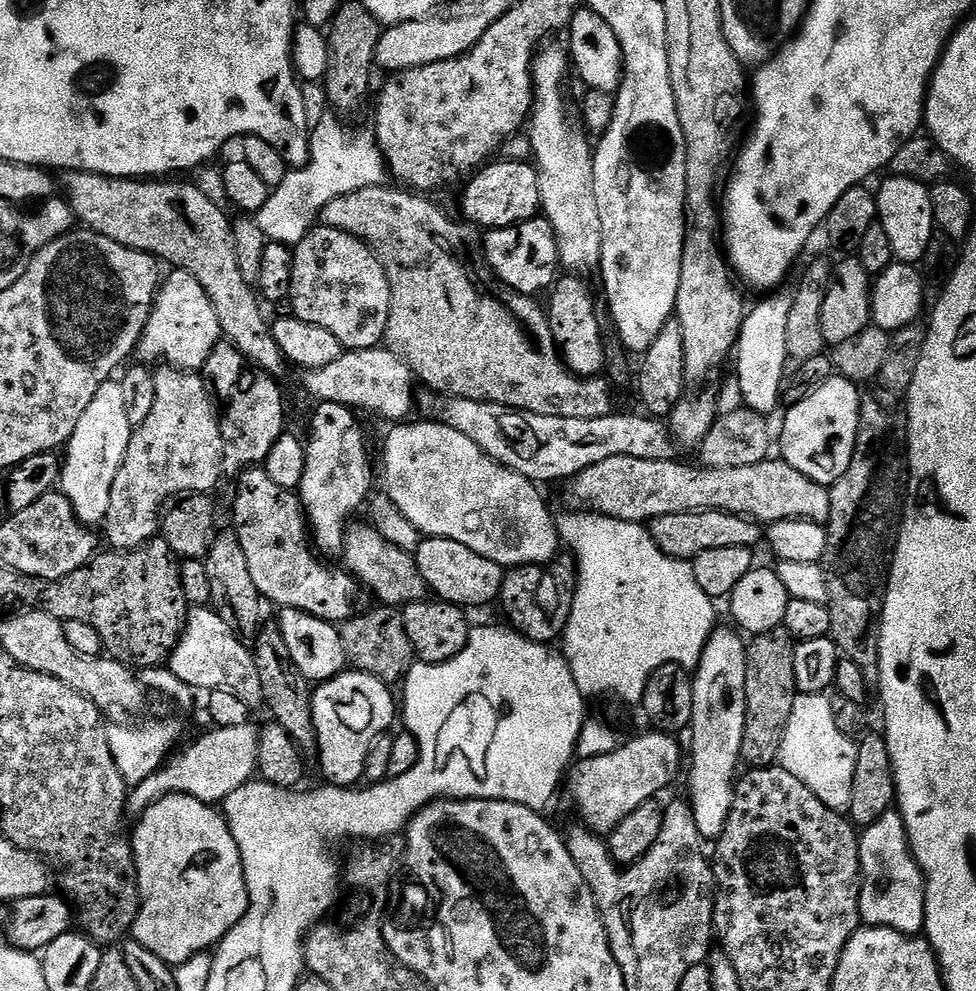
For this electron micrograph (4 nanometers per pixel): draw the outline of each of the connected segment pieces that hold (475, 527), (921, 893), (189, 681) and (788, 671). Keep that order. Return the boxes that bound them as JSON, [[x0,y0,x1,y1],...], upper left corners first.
[[382,418,562,570],[859,810,926,936],[170,607,263,710],[740,626,798,769]]

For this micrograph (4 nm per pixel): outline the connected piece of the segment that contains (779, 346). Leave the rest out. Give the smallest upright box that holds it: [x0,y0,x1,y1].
[734,291,792,414]

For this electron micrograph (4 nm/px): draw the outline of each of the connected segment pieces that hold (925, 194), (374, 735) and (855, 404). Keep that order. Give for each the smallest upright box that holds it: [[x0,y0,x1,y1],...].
[[876,175,937,265],[311,670,398,788],[778,374,861,486]]

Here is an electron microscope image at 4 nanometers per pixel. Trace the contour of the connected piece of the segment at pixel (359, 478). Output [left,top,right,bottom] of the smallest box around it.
[298,402,373,557]

